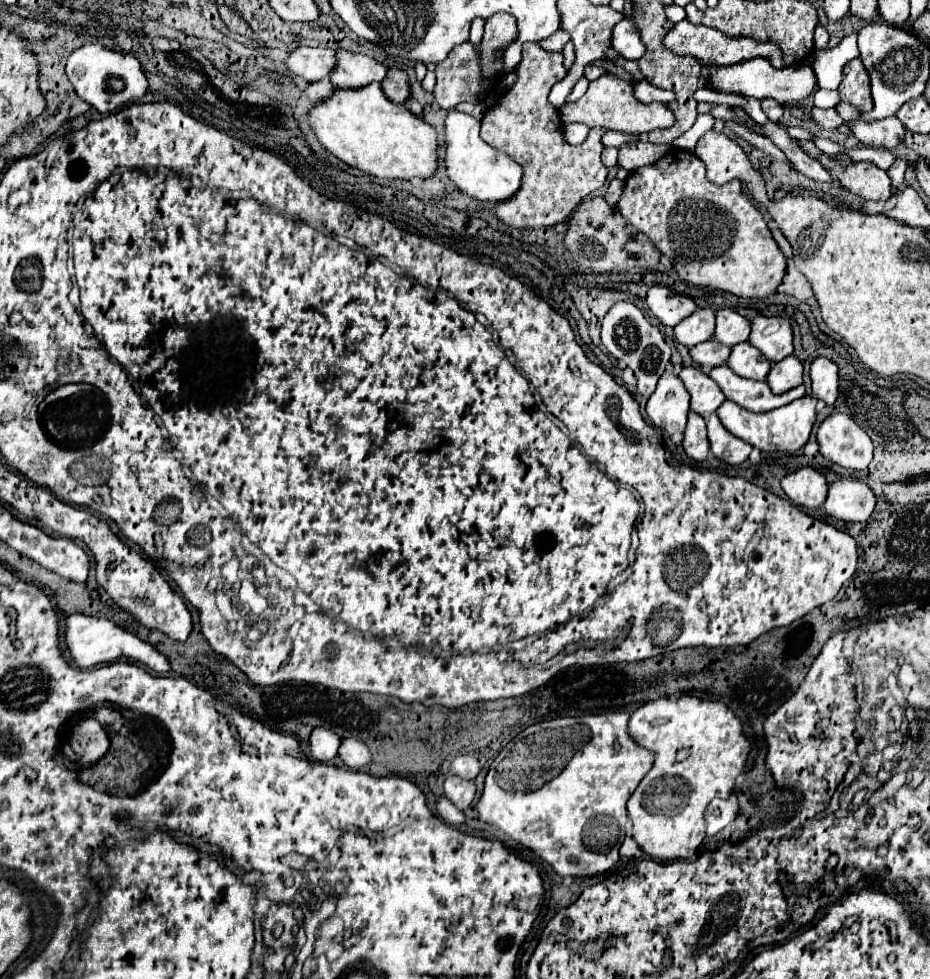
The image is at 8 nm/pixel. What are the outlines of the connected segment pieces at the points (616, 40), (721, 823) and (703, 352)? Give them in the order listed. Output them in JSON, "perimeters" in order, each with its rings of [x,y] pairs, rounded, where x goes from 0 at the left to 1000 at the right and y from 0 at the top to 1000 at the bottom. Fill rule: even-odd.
{"perimeters":[[[[669,19],[667,23],[662,23],[658,32],[658,50],[671,60],[688,60],[688,56],[692,54],[688,36],[677,19]]],[[[788,807],[783,816],[768,816],[761,826],[757,828],[757,839],[759,839],[759,851],[770,853],[776,849],[794,830],[794,820],[791,808]]],[[[761,346],[757,350],[742,354],[742,365],[746,367],[746,371],[751,371],[759,379],[766,375],[772,375],[772,373],[778,373],[783,363],[785,363],[785,354],[768,348],[768,346]]]]}

